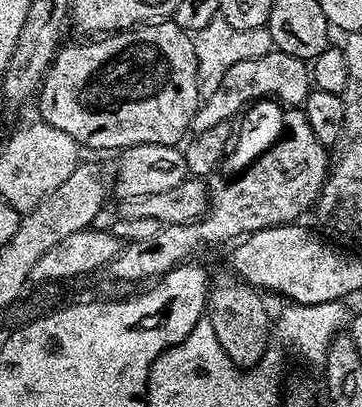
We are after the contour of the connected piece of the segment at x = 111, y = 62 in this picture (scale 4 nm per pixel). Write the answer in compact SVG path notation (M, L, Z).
M167 19L100 38L81 39L85 40L78 44L62 43L45 72L35 97L35 105L41 111L40 119L44 123L55 126L55 130L63 130L63 134L71 134L73 141L82 149L124 150L140 144L177 146L190 135L193 119L203 99L197 89L197 59L190 33L184 32L172 19Z

